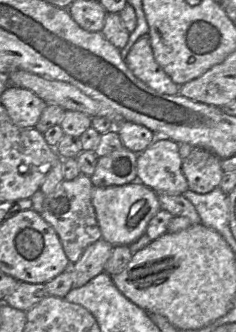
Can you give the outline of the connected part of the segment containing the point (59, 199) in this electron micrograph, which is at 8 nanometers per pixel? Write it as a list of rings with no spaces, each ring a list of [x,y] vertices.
[[[80,173],[73,180],[64,179],[51,194],[44,197],[40,215],[56,231],[71,264],[78,261],[89,245],[102,238],[92,205],[92,188],[93,184],[90,177]]]

